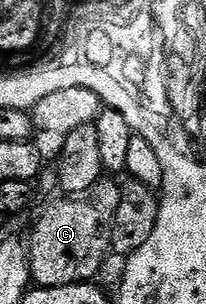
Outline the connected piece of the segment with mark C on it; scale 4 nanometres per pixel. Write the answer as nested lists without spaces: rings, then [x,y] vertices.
[[[104,178],[77,196],[68,196],[48,204],[36,220],[32,237],[26,240],[30,280],[41,288],[57,288],[95,281],[104,259],[110,256],[114,214],[118,214],[120,184]]]

